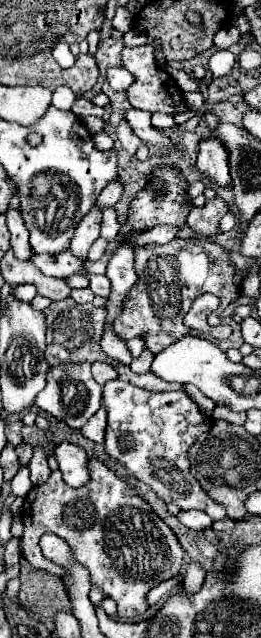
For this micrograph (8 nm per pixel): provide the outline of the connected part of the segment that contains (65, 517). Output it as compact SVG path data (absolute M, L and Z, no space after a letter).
M97 459L89 461L89 469L91 481L83 489L71 489L61 479L61 471L53 471L43 485L29 491L23 503L25 529L21 537L21 553L33 567L63 579L67 569L43 557L39 537L53 533L65 539L73 559L89 571L91 585L115 599L119 617L133 619L147 611L147 591L179 573L183 549L173 531L153 513L151 505L135 495L135 491L111 469Z

